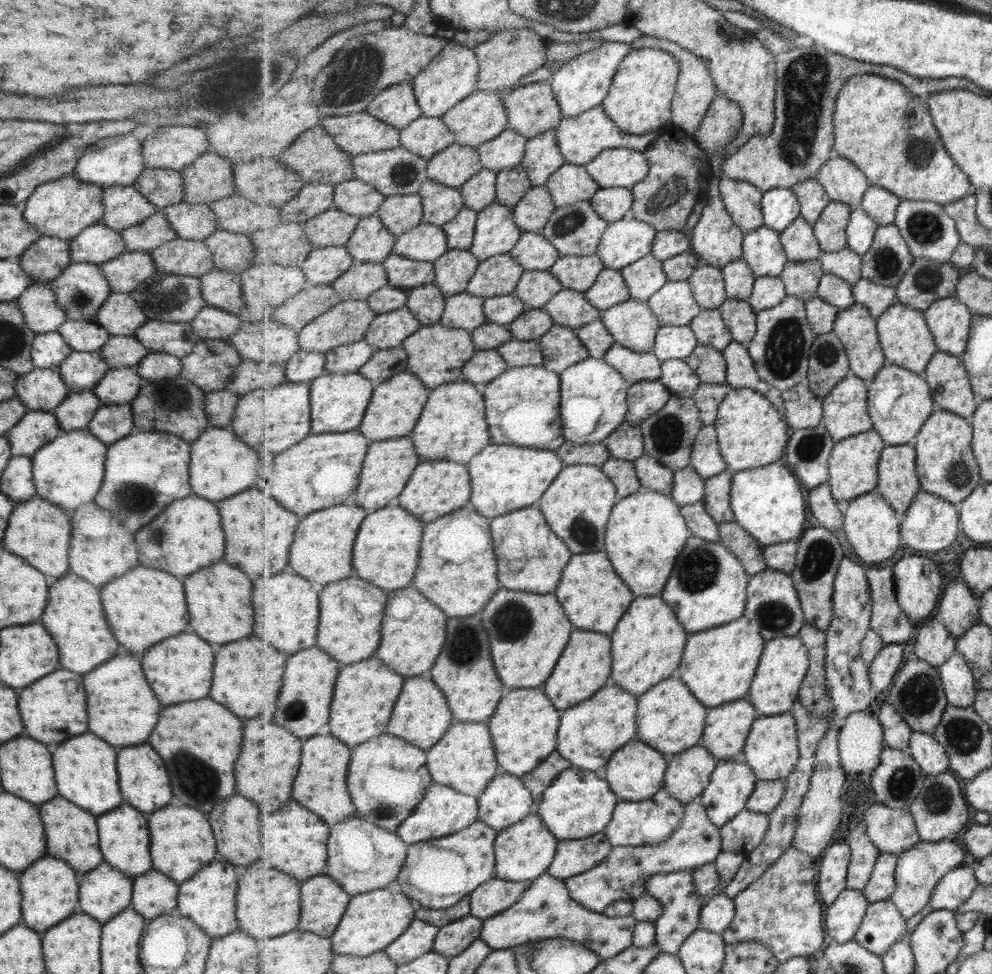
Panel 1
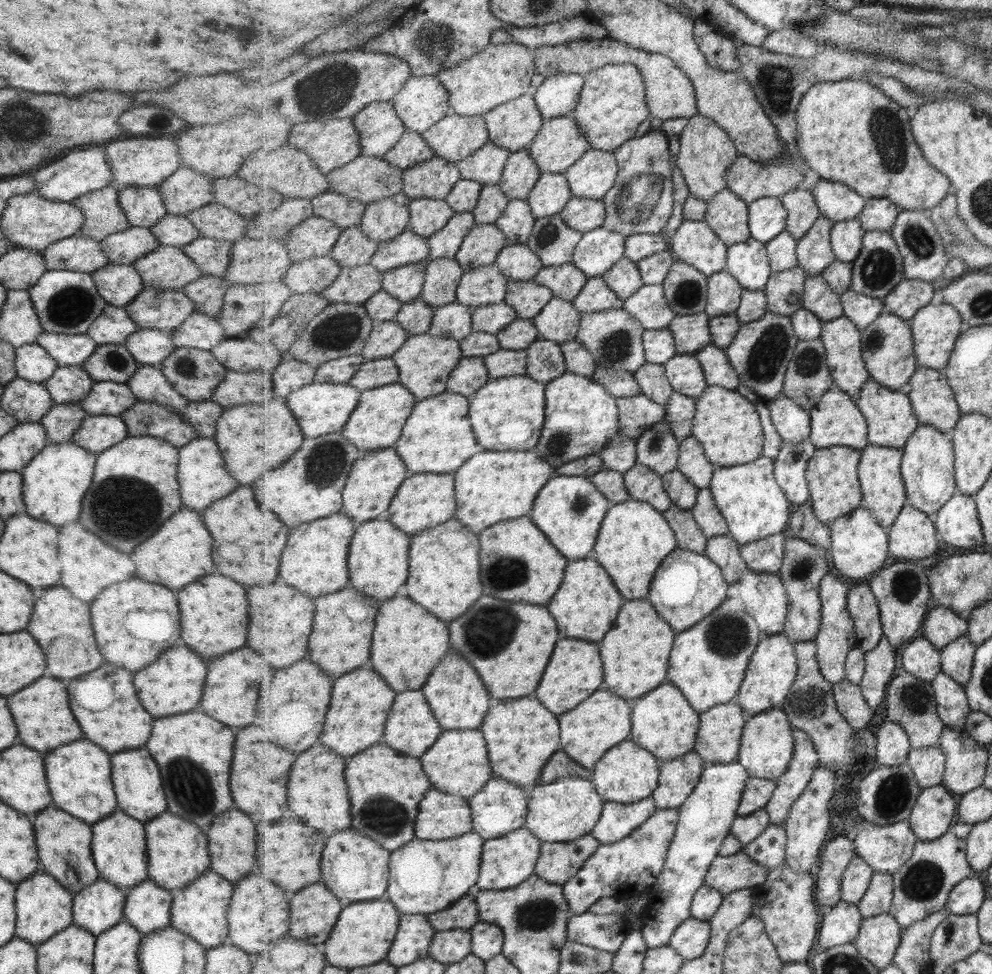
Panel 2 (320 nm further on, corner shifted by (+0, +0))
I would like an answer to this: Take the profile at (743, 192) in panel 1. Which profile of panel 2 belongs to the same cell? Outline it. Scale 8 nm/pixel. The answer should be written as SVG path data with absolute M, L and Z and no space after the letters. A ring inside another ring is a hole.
M724 189L708 200L704 221L714 227L729 247L752 237L750 205L730 189Z

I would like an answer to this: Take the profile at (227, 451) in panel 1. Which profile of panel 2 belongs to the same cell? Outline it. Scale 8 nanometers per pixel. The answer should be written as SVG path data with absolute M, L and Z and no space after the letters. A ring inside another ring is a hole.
M197 437L178 448L176 481L182 507L193 512L203 512L212 502L235 490L235 480L225 470L222 454L212 438Z

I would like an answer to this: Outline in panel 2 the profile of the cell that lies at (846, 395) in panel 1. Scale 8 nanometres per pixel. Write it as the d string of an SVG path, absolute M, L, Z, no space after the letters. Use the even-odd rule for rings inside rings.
M834 387L827 391L819 404L810 411L812 418L812 431L810 441L819 449L828 449L829 447L847 446L863 451L870 444L869 422L866 415L858 407L856 398L847 394L845 390Z

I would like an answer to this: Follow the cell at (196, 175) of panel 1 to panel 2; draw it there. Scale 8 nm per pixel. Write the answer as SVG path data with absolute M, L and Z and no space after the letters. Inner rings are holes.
M179 167L157 186L167 215L183 216L214 200L213 180L187 167Z

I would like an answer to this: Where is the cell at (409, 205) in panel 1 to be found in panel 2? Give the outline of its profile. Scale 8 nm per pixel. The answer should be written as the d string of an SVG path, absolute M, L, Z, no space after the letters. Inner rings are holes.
M404 193L366 205L362 223L363 232L375 241L398 237L412 227L410 204L413 200Z

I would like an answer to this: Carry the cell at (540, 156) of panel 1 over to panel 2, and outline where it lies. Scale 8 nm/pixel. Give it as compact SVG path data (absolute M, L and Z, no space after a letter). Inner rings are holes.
M523 149L510 156L498 186L511 199L528 200L542 174L541 166L535 162L530 149Z

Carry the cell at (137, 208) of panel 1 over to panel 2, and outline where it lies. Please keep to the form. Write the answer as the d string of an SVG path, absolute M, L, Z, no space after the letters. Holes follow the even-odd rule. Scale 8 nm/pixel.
M109 185L78 196L70 203L83 215L83 224L78 233L87 238L100 241L128 227L118 204L117 190Z

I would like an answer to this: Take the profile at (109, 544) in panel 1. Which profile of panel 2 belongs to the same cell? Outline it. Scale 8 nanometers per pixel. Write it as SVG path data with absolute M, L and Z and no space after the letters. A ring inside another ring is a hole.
M79 522L58 527L57 533L57 558L61 564L61 580L63 580L61 586L67 588L71 592L71 596L81 600L83 604L89 604L109 584L123 582L123 580L134 577L135 568L133 568L133 562L129 560L129 556L109 548L99 538L85 532Z

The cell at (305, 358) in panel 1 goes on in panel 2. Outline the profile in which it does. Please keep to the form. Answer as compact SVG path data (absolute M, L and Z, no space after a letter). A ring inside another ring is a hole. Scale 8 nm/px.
M290 357L273 372L274 389L279 397L286 397L314 382L317 369L308 362Z

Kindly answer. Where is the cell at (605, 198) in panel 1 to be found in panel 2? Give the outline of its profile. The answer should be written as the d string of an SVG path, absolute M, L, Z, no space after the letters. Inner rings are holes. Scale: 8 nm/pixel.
M574 196L558 215L575 230L586 233L602 227L607 220L607 213L606 202L603 199Z

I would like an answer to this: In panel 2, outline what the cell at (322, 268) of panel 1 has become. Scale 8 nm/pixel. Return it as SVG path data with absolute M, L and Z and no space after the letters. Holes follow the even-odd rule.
M319 256L296 261L283 281L297 294L322 293L334 284L342 266L331 256Z

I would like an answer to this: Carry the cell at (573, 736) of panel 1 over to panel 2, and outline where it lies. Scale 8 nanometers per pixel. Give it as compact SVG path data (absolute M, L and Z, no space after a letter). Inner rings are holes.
M603 687L596 690L581 705L571 710L571 714L561 714L561 741L560 750L566 752L586 769L595 770L603 755L629 738L632 732L631 706L625 698L616 695L614 691Z

